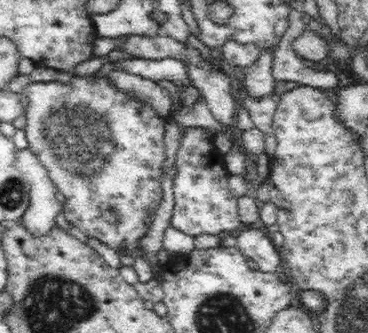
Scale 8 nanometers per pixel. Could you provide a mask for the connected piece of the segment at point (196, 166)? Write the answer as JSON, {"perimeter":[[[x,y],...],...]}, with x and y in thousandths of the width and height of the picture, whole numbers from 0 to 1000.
{"perimeter":[[[557,378],[489,387],[492,417],[473,486],[489,511],[476,517],[467,544],[473,622],[459,679],[514,709],[644,697],[658,670],[647,595],[622,571],[617,535],[628,523],[611,498],[611,465],[592,459],[579,432],[579,393]]]}

